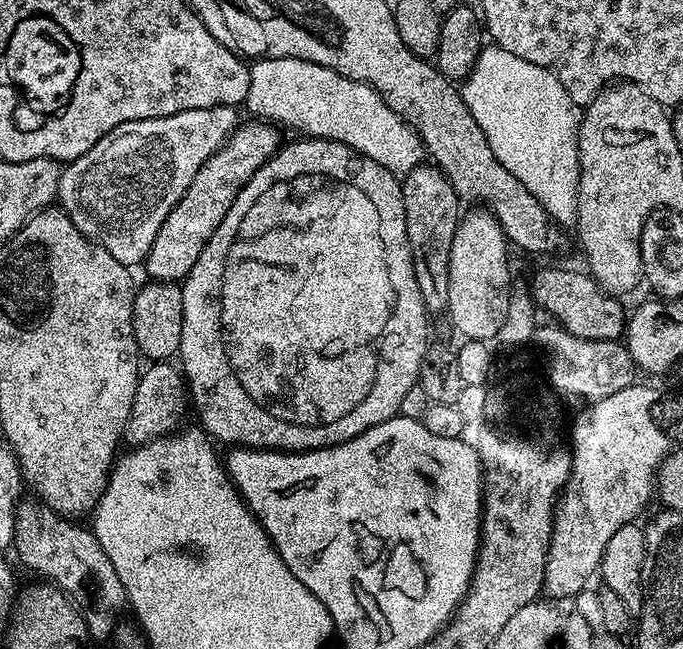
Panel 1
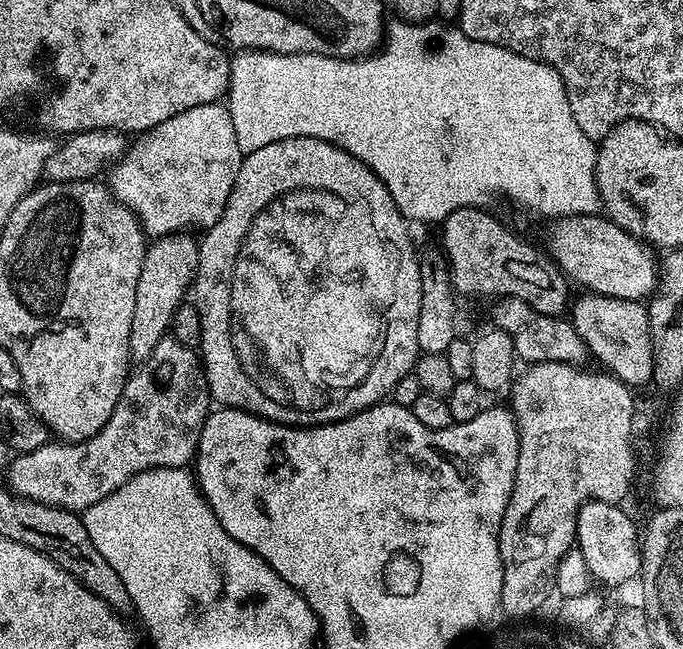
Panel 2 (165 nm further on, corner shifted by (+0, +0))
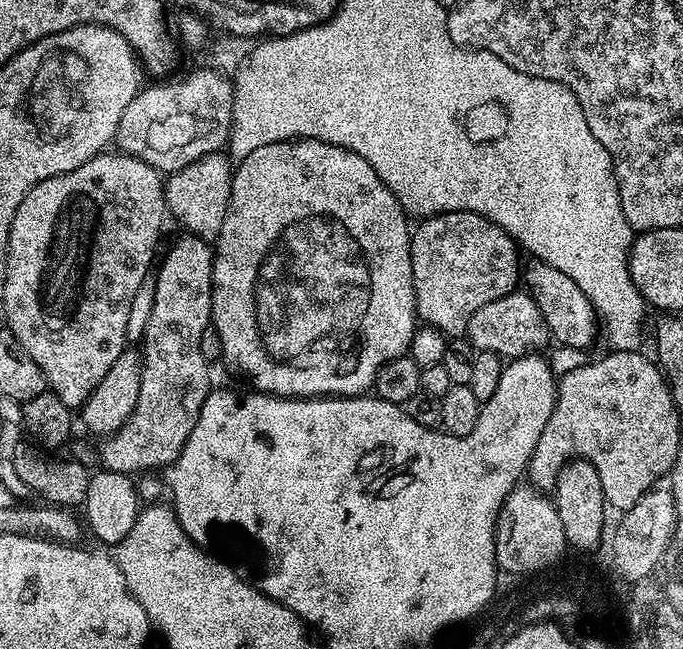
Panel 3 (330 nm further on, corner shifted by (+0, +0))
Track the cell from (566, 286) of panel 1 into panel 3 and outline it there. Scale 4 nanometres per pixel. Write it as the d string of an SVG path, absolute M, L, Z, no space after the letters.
M443 212L419 224L411 240L417 317L447 337L461 337L479 308L517 289L522 276L519 247L508 232L477 212Z

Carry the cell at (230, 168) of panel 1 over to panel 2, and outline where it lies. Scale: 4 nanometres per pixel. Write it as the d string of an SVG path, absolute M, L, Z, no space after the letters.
M187 231L174 232L171 236L153 239L147 245L142 274L138 274L138 290L134 294L134 318L130 318L130 356L133 361L142 362L150 358L154 346L169 335L175 314L185 303L184 291L193 287L200 245L197 237L188 235L192 234Z

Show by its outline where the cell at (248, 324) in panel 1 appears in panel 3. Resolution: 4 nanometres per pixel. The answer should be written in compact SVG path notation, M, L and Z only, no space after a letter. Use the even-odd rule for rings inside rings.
M279 140L273 144L258 147L258 150L250 150L250 154L246 154L246 158L239 161L235 165L232 173L232 189L230 190L230 202L226 210L226 222L222 222L222 230L216 235L214 241L214 255L212 257L212 323L216 328L219 338L222 342L223 363L228 363L234 371L240 376L245 376L249 380L251 387L257 391L264 391L266 395L272 396L276 393L282 396L291 396L293 398L311 398L313 396L358 396L367 393L369 389L376 383L376 372L388 360L393 360L399 356L409 355L409 348L412 339L418 329L418 317L415 304L415 288L411 274L411 240L412 232L410 231L409 217L406 215L399 202L396 201L396 195L380 181L378 174L374 174L374 170L370 166L370 162L366 162L366 158L358 158L358 154L354 154L350 150L346 150L342 146L334 146L327 144L321 140ZM313 212L331 212L344 220L355 232L357 240L360 240L364 248L367 248L369 258L338 258L338 256L352 256L350 252L354 252L354 244L348 242L348 236L344 236L344 232L334 226L334 234L330 240L330 228L326 226L326 232L322 232L322 222L320 226L316 222L294 228L280 252L276 250L278 246L278 231L283 228L284 224L292 223L292 220L299 219L299 216L307 215ZM350 262L352 262L352 280L340 280L336 288L340 288L342 296L324 296L324 300L328 298L328 302L316 300L318 294L316 290L326 290L332 286L326 286L328 278L344 278L346 270L350 272Z

